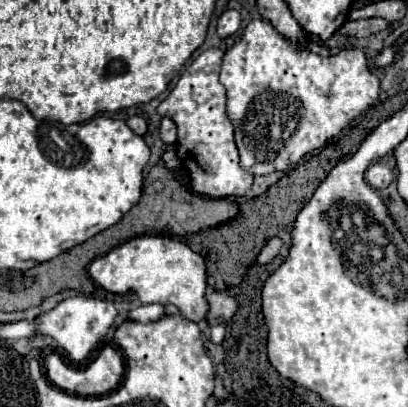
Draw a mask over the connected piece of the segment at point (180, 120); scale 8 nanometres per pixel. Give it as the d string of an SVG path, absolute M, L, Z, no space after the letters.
M218 47L202 51L182 73L172 93L158 105L162 117L170 117L178 127L178 155L190 165L190 187L206 197L244 197L254 175L240 167L234 143L234 125L226 111L226 89L218 81L224 53Z

